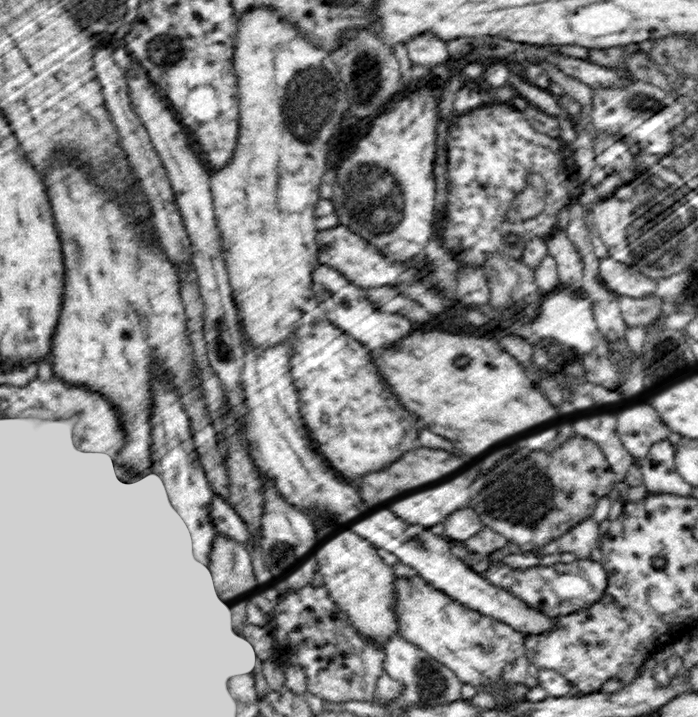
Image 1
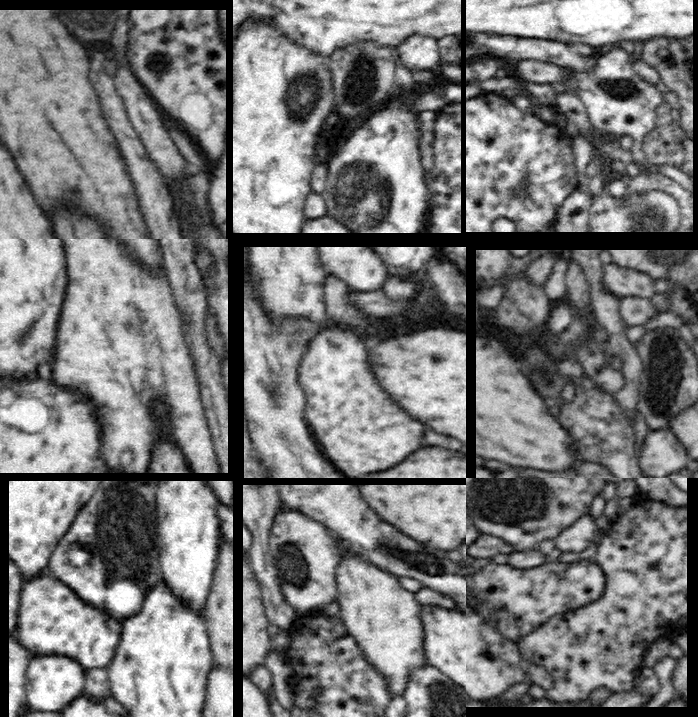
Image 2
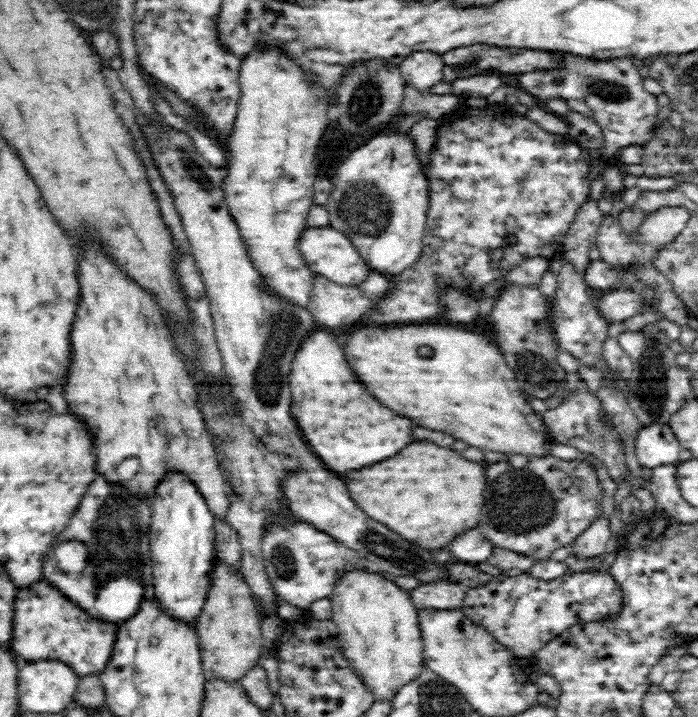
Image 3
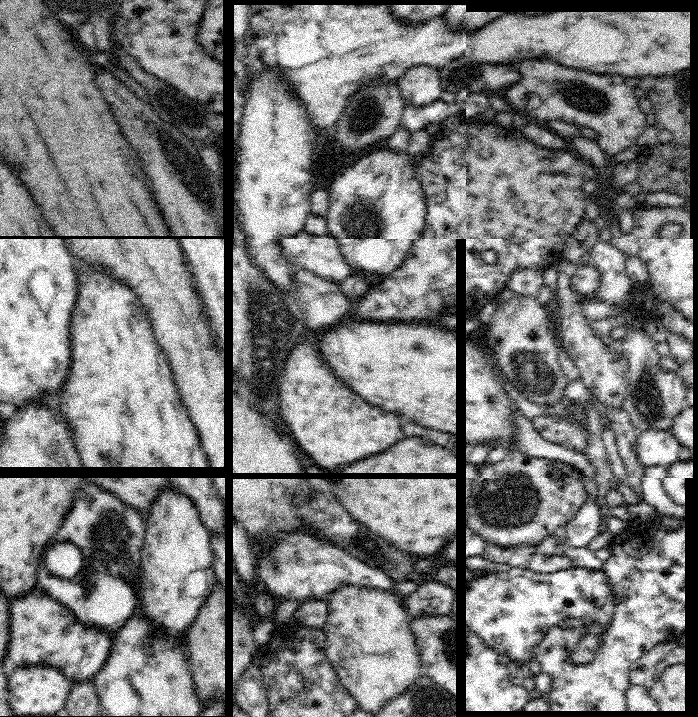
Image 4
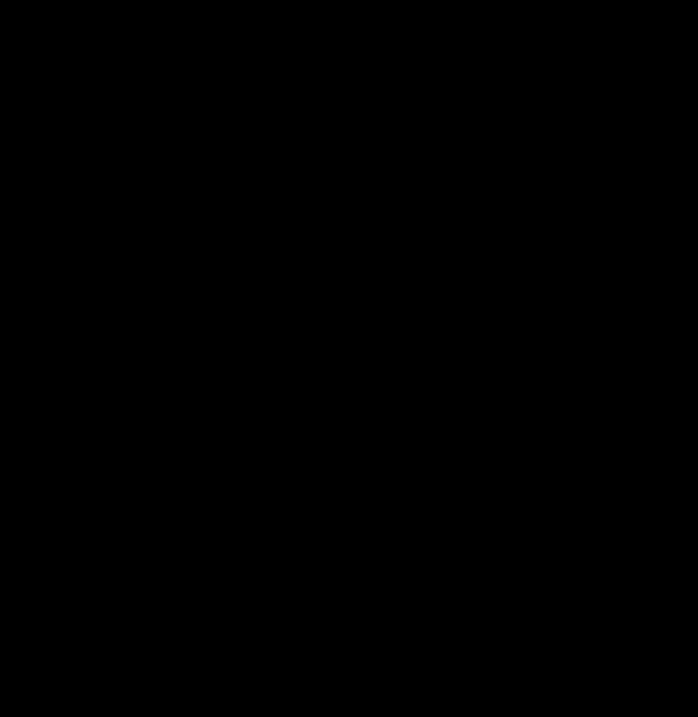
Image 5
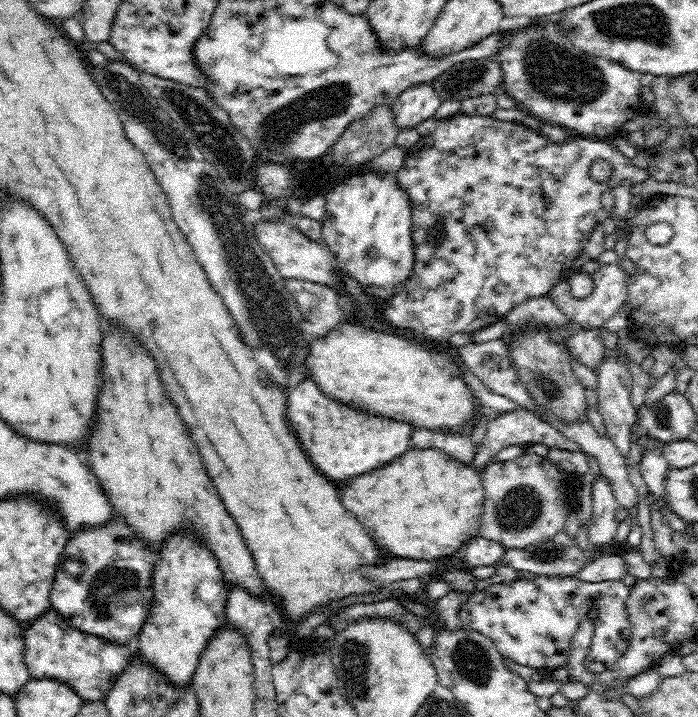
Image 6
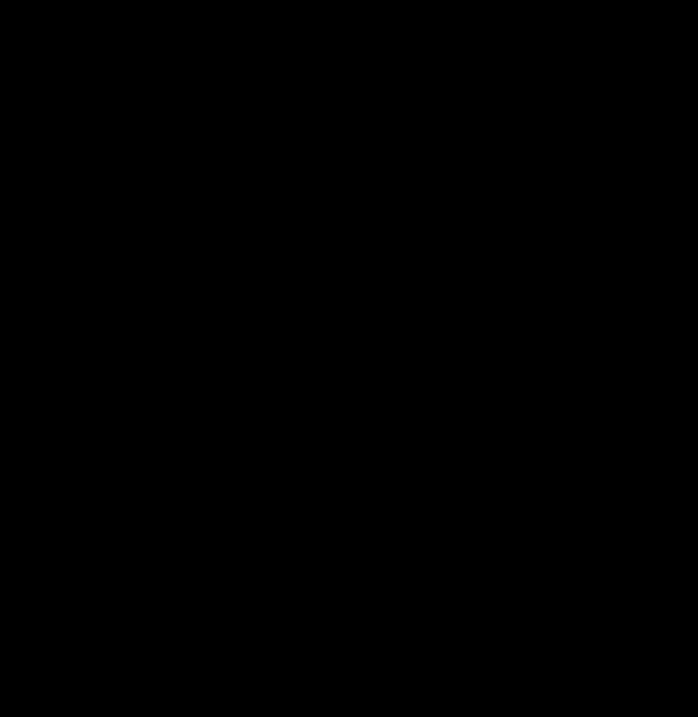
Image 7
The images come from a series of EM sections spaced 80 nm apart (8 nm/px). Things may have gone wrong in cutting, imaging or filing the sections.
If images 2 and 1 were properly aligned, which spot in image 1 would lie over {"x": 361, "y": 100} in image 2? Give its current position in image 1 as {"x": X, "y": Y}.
{"x": 369, "y": 111}

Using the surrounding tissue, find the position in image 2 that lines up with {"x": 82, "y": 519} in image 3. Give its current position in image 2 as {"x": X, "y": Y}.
{"x": 90, "y": 521}

